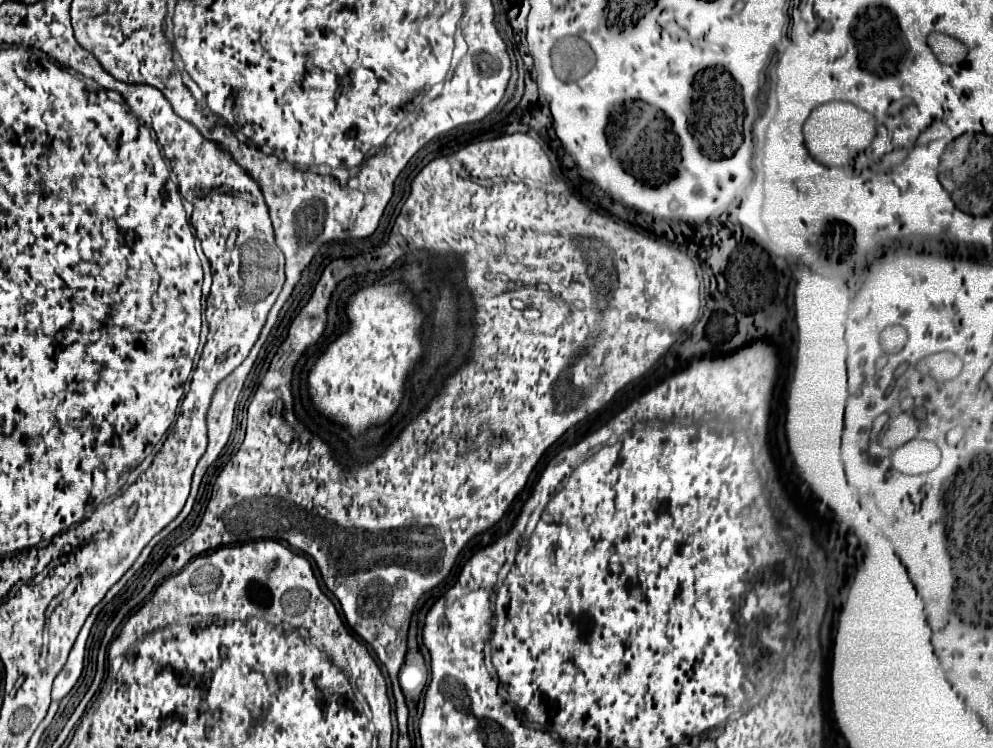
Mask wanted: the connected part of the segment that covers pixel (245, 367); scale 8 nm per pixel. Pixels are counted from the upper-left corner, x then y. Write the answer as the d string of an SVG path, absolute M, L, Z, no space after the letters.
M258 345L254 347L254 351L248 355L248 359L240 367L236 367L226 379L222 379L216 385L216 391L212 395L212 403L210 403L210 409L208 409L208 417L206 417L208 449L202 455L202 459L198 461L198 467L194 471L194 487L200 483L206 469L218 459L220 451L228 443L228 437L230 437L230 431L232 431L234 407L236 407L238 395L242 391L242 385L244 385L250 369L252 369L256 353L258 353Z

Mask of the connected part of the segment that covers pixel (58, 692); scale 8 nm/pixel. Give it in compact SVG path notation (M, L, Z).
M86 637L76 639L76 649L72 649L64 669L58 673L54 687L52 687L52 701L60 701L62 697L68 695L68 691L76 685L80 673L82 673L82 661L84 661L84 649L86 649Z

